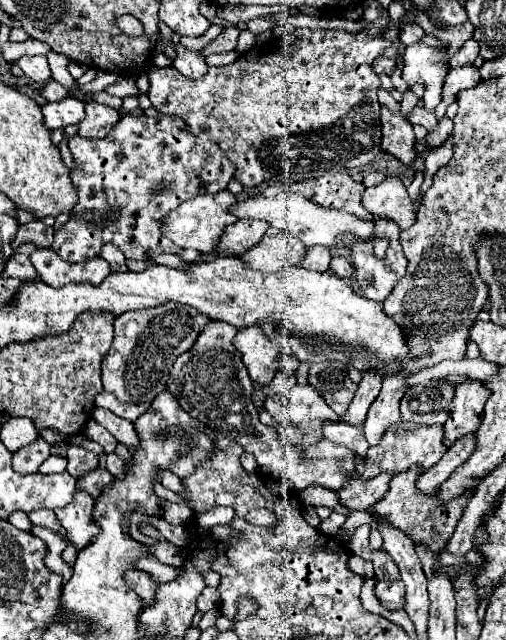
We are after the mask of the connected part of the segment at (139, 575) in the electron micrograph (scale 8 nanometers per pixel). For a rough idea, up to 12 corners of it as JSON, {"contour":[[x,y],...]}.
{"contour":[[143,570],[129,572],[129,584],[145,598],[153,602],[157,584]]}

